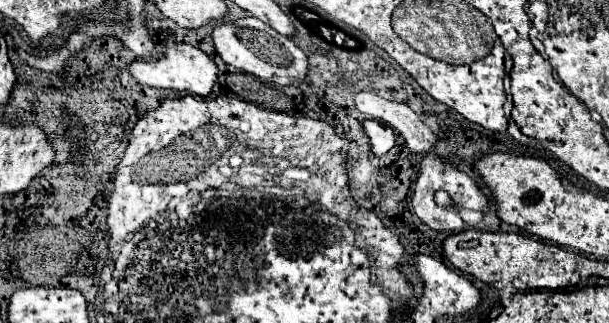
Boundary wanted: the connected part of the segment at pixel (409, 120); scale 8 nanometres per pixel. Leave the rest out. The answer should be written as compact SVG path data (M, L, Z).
M356 92L352 96L352 102L360 114L376 118L386 126L398 130L404 136L410 152L422 154L424 158L434 156L432 150L436 144L436 134L426 124L422 124L422 120L406 104L384 100L378 94L370 92Z

